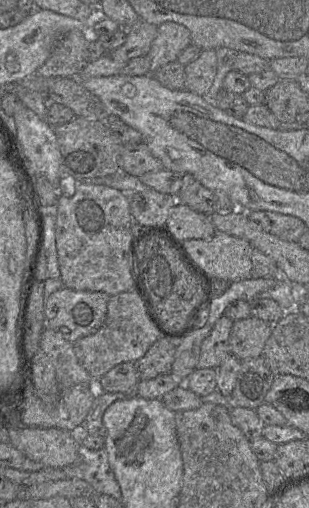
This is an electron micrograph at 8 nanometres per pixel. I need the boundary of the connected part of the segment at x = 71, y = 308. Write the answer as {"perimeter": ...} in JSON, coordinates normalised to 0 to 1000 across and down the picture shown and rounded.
{"perimeter":[[[214,565],[168,577],[149,591],[149,644],[191,654],[230,675],[304,657],[337,636],[356,583],[333,575],[239,573]]]}

